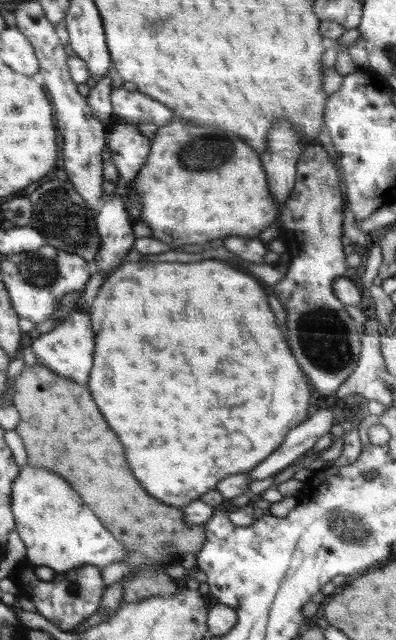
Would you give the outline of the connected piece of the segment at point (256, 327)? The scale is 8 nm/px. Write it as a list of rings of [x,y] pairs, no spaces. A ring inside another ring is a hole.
[[[202,260],[192,264],[178,264],[178,262],[128,262],[112,272],[100,286],[94,301],[89,309],[91,325],[95,331],[96,368],[92,368],[92,396],[96,396],[96,404],[100,404],[100,412],[108,416],[108,424],[120,432],[120,440],[124,440],[124,448],[128,448],[128,462],[132,464],[132,472],[150,497],[155,500],[183,510],[190,502],[198,501],[200,496],[206,495],[215,489],[215,485],[232,474],[250,472],[258,462],[272,455],[272,452],[284,442],[284,436],[294,426],[299,426],[308,418],[310,406],[310,390],[306,378],[296,364],[294,356],[290,354],[288,344],[282,338],[282,332],[276,326],[274,314],[268,306],[266,292],[260,284],[246,274],[232,270],[228,264],[218,260]]]

